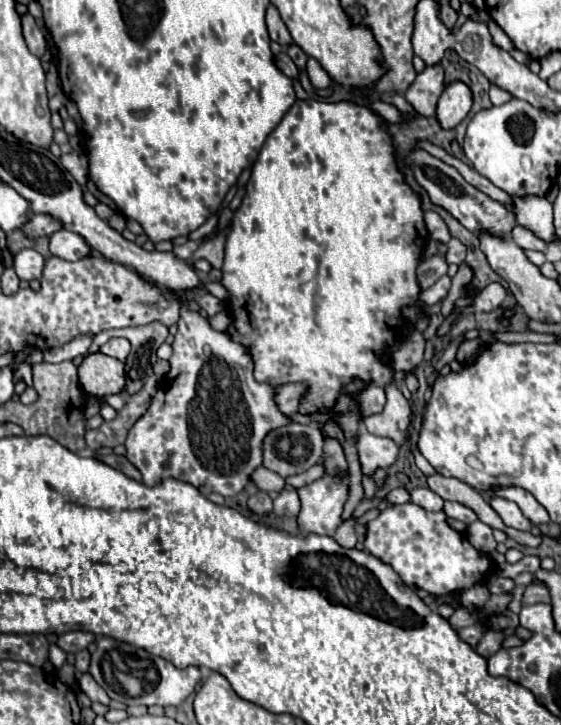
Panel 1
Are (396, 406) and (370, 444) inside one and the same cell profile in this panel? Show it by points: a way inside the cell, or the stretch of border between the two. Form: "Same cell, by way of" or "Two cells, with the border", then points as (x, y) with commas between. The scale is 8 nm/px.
Two cells, with the border (363, 427), (367, 428), (367, 431), (373, 433), (373, 435), (389, 437), (399, 446)

